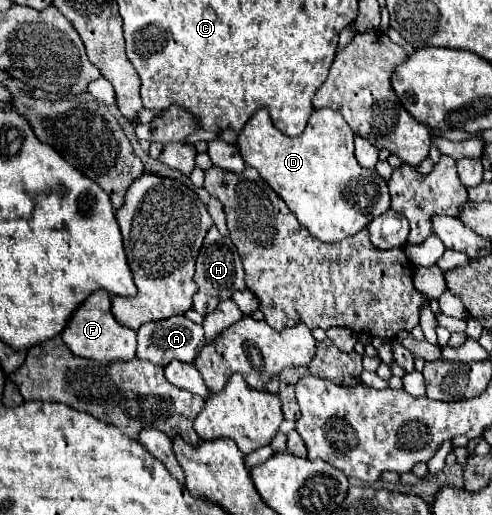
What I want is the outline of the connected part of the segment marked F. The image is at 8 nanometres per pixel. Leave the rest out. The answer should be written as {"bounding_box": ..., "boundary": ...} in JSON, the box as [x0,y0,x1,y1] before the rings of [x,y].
{"bounding_box":[60,290,136,364],"boundary":[[[104,290],[94,292],[70,318],[70,324],[60,334],[74,356],[90,358],[102,364],[116,360],[132,360],[136,356],[136,332],[118,324],[110,312],[110,294]]]}

